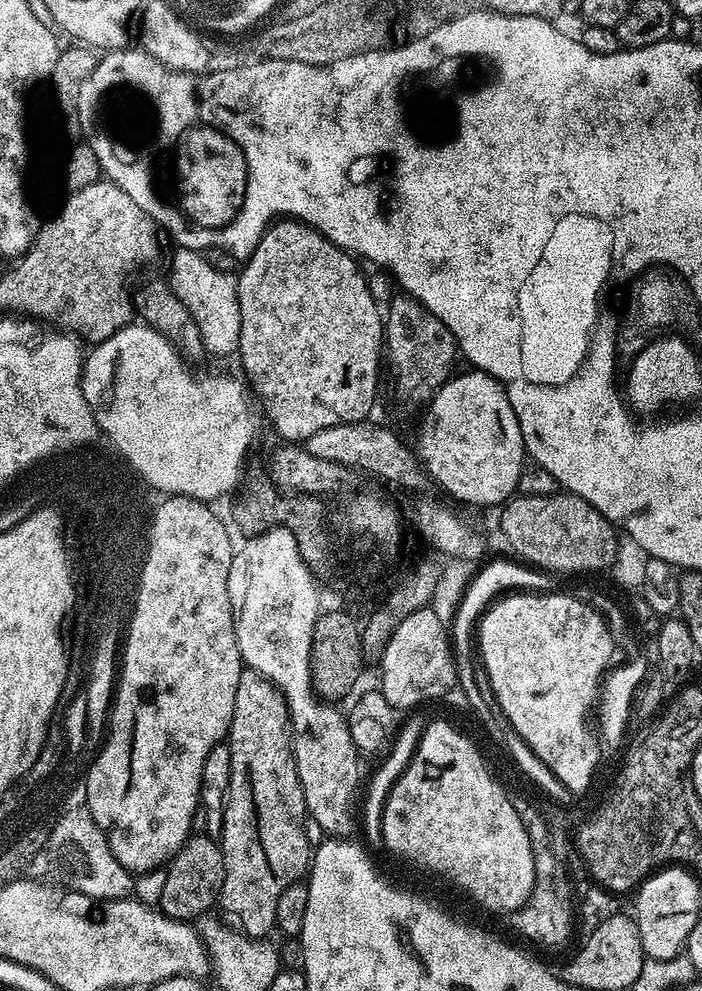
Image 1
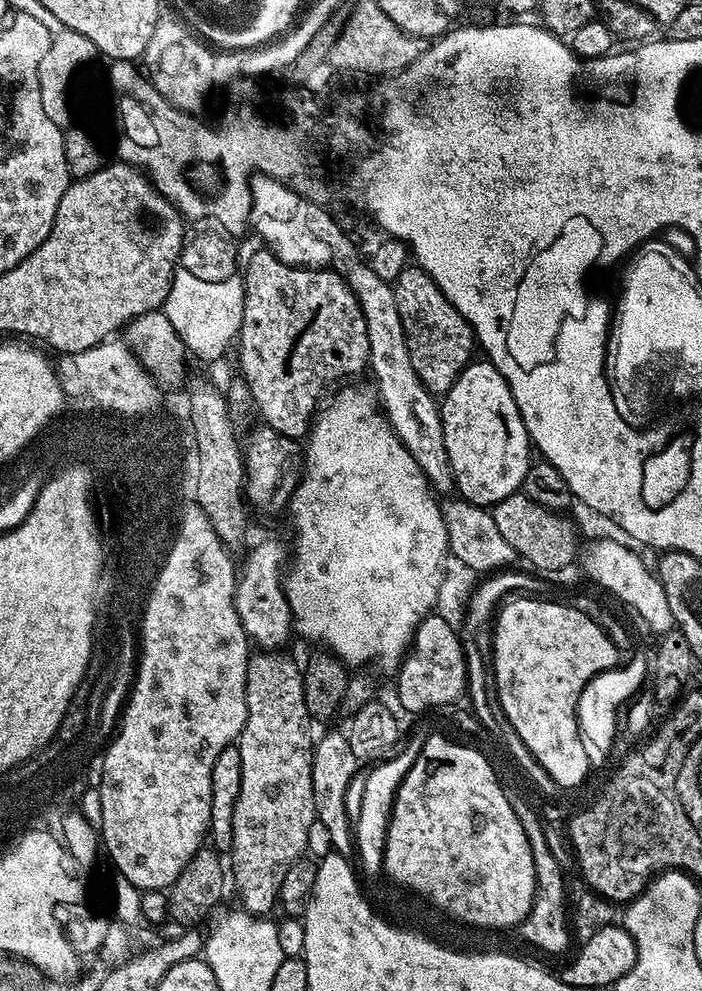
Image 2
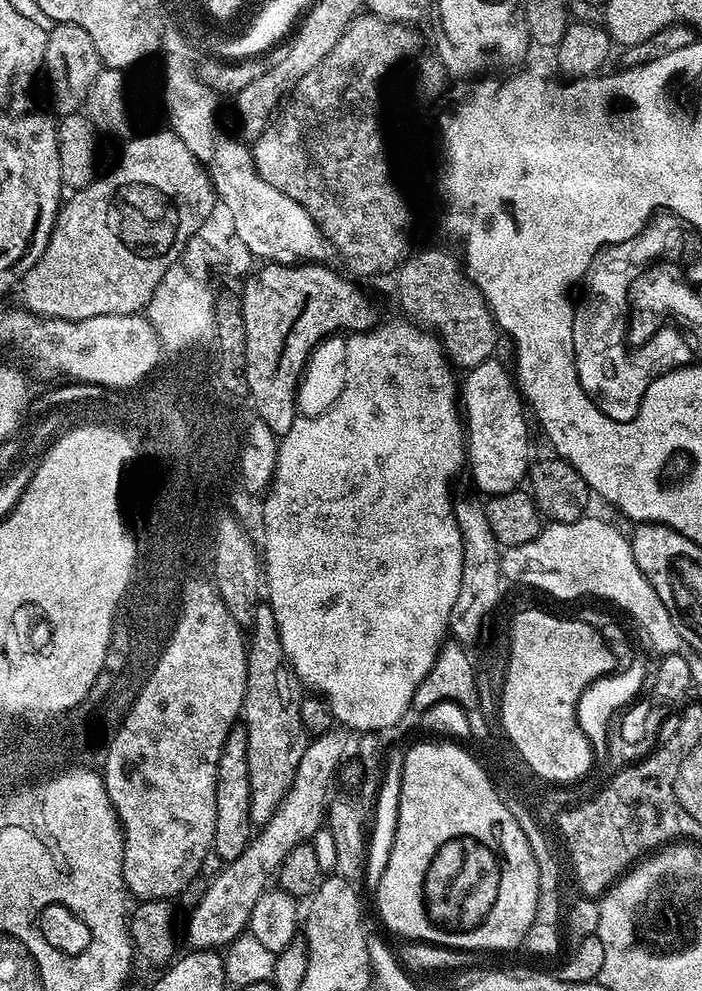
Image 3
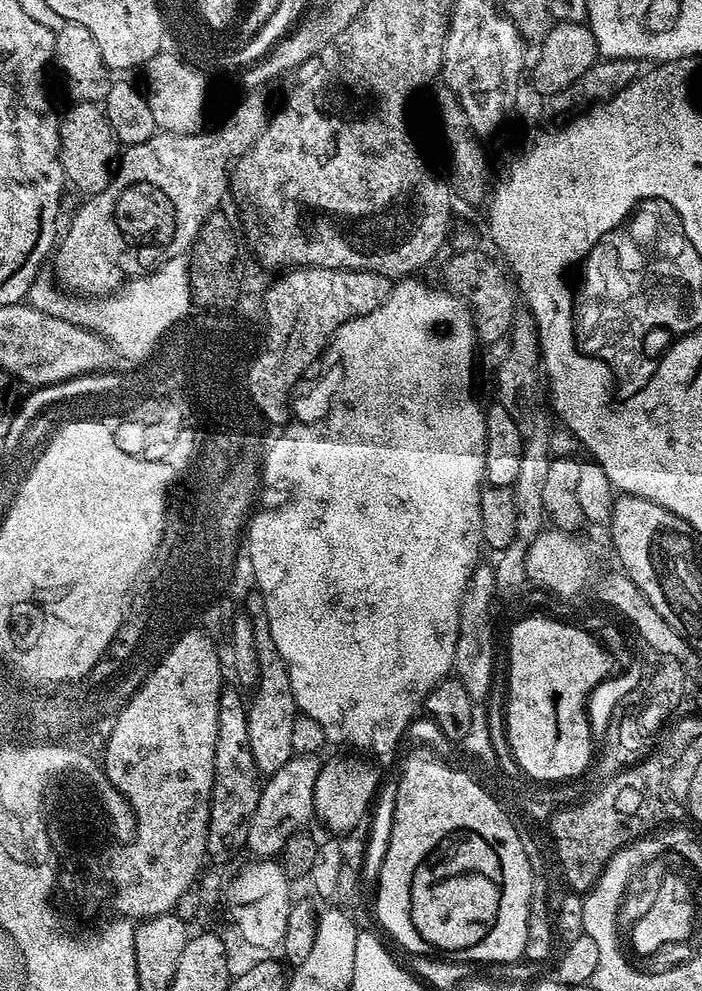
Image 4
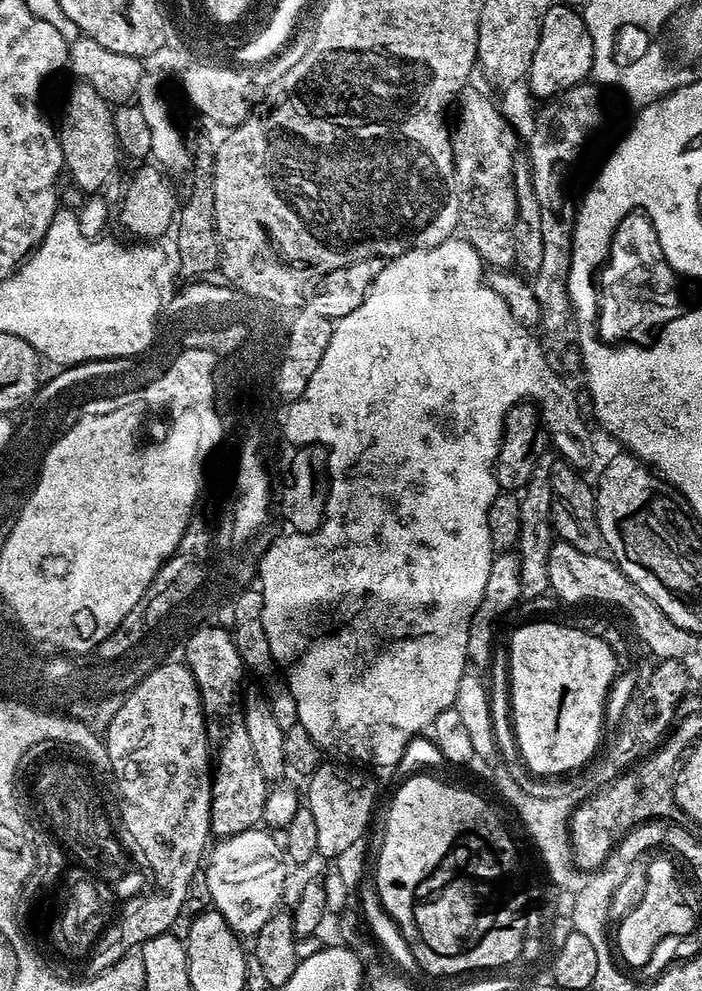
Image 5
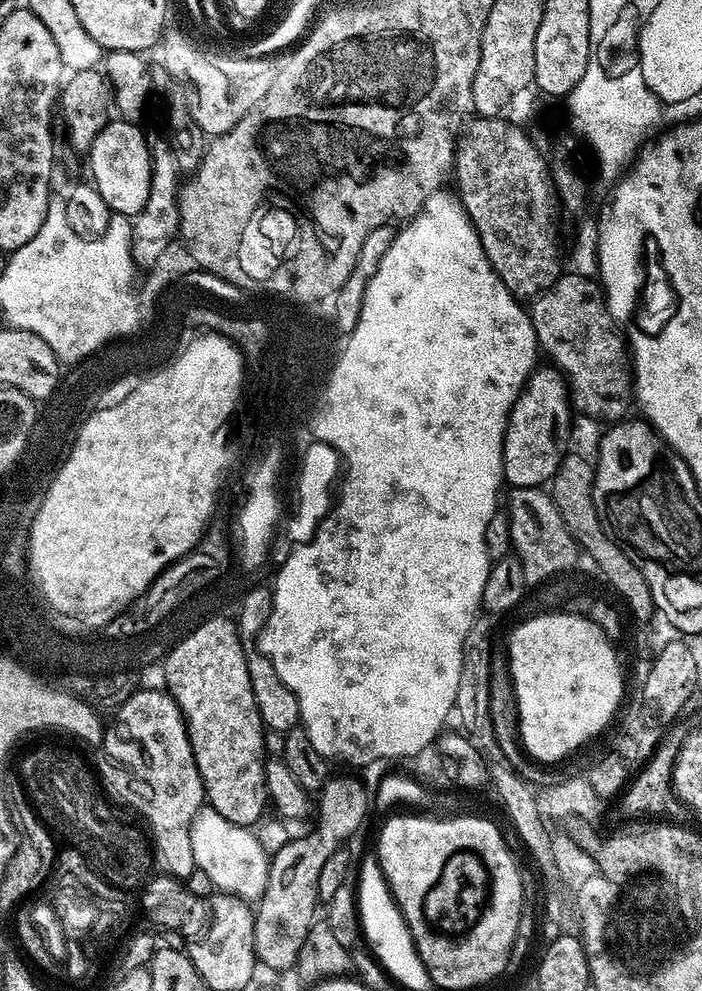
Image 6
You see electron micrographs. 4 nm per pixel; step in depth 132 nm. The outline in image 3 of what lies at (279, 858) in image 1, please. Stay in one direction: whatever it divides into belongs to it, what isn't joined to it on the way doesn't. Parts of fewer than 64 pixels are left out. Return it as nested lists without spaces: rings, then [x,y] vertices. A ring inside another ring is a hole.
[[[267,602],[256,605],[253,618],[253,630],[248,646],[248,669],[246,670],[246,694],[242,709],[242,723],[248,735],[248,761],[250,762],[250,818],[253,825],[262,826],[278,810],[282,798],[290,790],[294,782],[294,770],[298,770],[298,762],[302,754],[306,754],[306,746],[310,739],[308,729],[304,726],[304,715],[300,713],[300,700],[292,697],[294,673],[284,653],[278,622],[274,622],[274,610]]]

